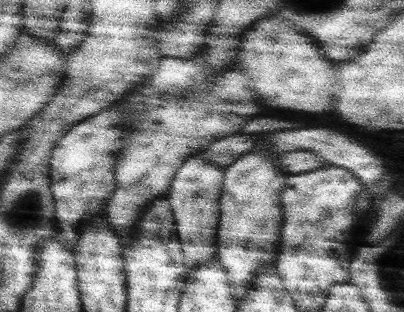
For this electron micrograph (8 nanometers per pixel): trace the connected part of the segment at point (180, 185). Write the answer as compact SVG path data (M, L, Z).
M201 153L191 155L172 181L172 191L168 193L171 209L175 210L176 225L179 226L179 239L184 243L184 257L188 259L188 276L194 270L198 261L212 259L216 253L216 243L219 241L219 227L223 211L220 209L224 177L227 176L224 165L212 164L206 161Z

